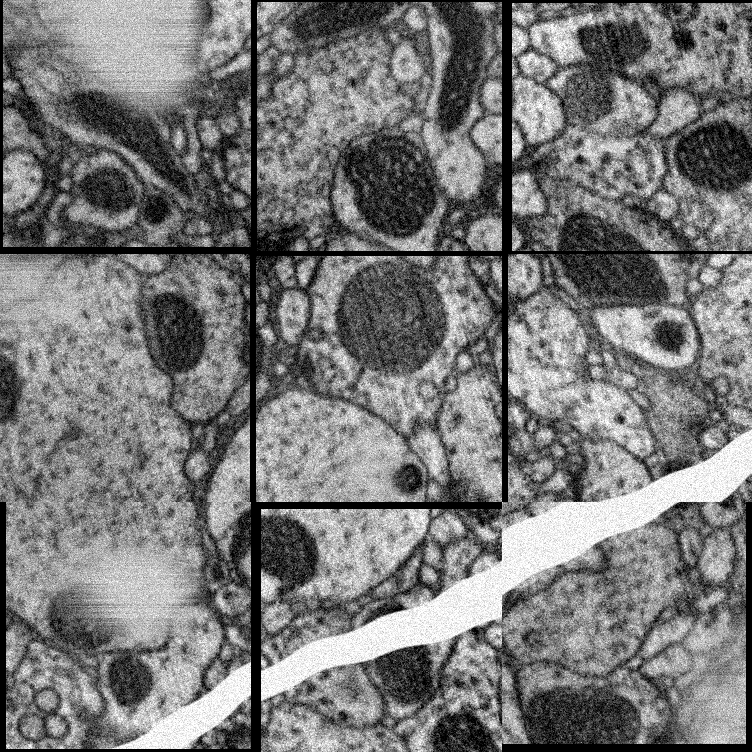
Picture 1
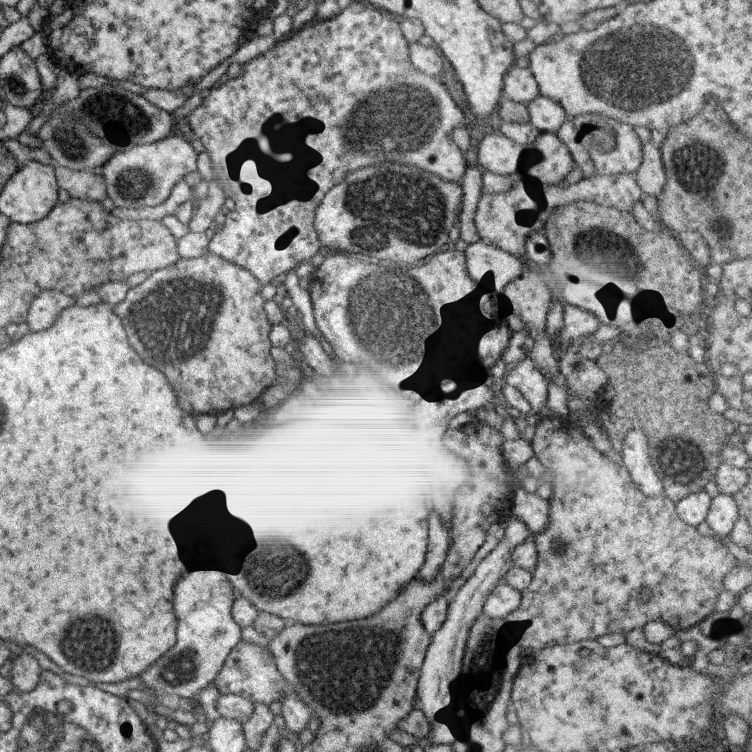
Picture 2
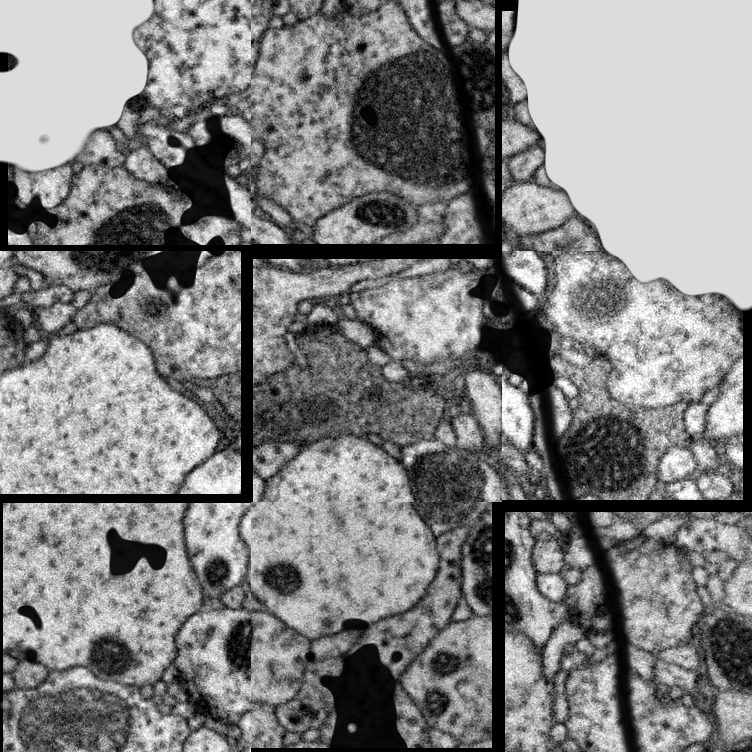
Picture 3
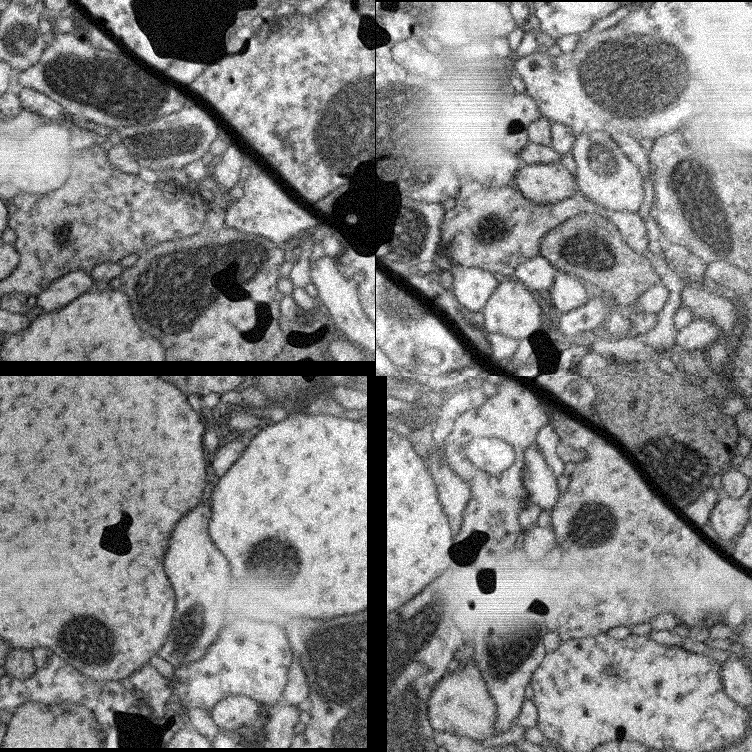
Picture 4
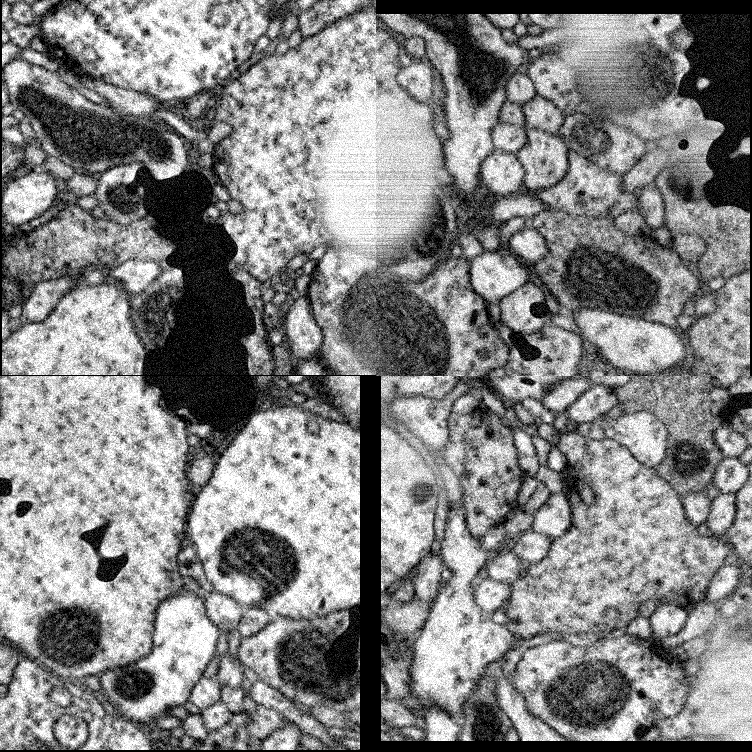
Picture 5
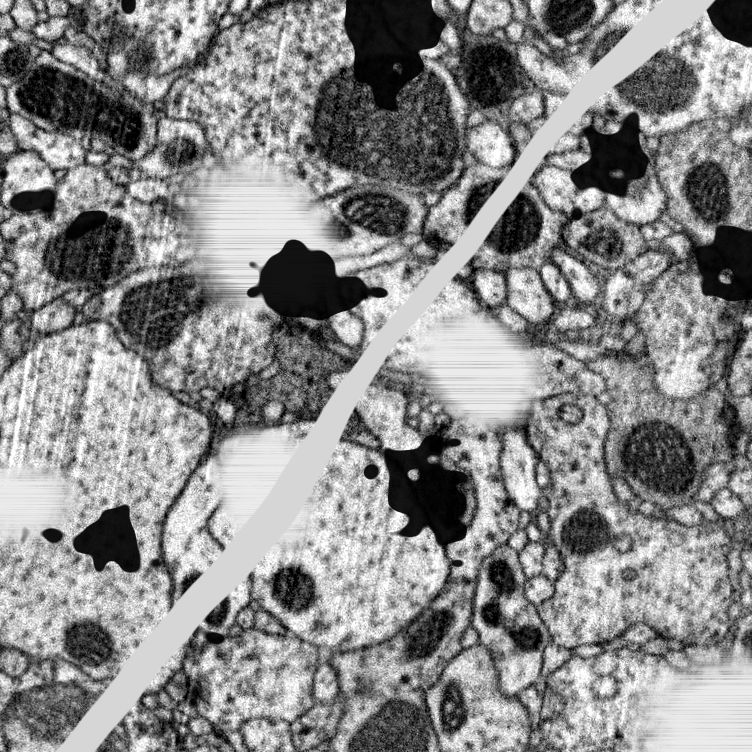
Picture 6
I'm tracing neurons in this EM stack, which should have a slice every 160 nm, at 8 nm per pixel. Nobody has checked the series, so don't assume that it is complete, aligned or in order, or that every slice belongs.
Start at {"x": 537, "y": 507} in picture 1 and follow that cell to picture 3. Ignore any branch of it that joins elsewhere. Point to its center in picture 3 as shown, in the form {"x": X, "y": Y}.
{"x": 512, "y": 414}

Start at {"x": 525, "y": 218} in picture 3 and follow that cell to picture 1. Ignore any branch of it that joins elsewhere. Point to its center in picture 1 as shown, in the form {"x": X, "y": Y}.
{"x": 536, "y": 110}

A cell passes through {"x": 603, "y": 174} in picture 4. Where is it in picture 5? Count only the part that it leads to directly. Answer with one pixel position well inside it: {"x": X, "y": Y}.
{"x": 615, "y": 149}

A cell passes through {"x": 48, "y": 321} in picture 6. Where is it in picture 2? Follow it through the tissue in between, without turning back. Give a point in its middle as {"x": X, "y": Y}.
{"x": 43, "y": 310}

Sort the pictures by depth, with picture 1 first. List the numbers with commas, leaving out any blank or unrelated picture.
1, 5, 2, 4, 6, 3

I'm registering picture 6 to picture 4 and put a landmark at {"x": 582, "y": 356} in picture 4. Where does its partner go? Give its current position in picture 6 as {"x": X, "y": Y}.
{"x": 599, "y": 348}

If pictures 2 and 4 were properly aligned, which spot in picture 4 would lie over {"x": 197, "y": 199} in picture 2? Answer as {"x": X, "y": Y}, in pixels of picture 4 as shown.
{"x": 209, "y": 169}

